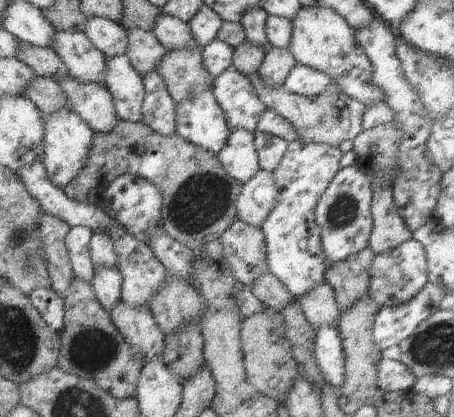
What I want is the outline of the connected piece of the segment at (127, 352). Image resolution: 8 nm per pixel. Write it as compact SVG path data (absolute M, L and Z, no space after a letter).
M75 276L63 300L66 314L65 327L60 336L60 368L67 374L92 381L100 390L114 398L136 397L145 356L135 351L113 325L110 312L97 301L92 285Z

